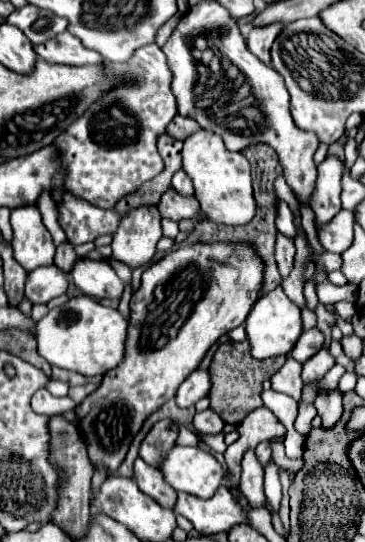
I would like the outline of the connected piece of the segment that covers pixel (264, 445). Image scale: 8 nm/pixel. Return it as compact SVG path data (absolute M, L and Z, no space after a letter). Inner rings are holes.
M262 441L256 447L256 457L258 457L258 461L260 461L262 467L268 467L268 463L272 461L272 451L270 451L270 443L268 441Z

